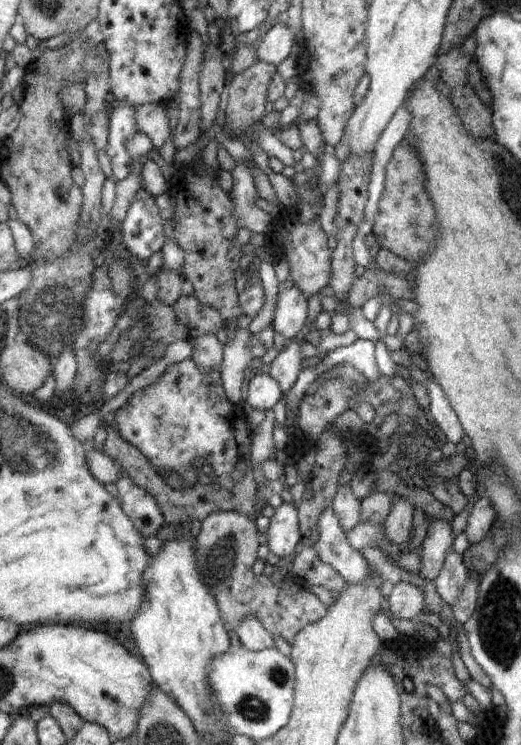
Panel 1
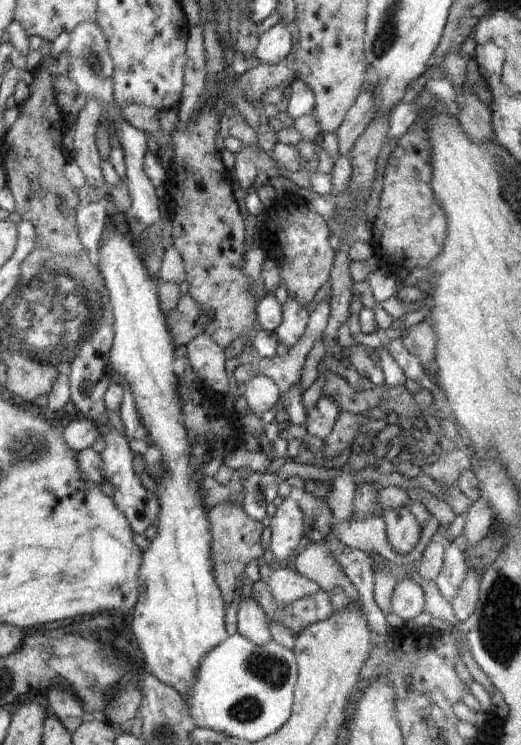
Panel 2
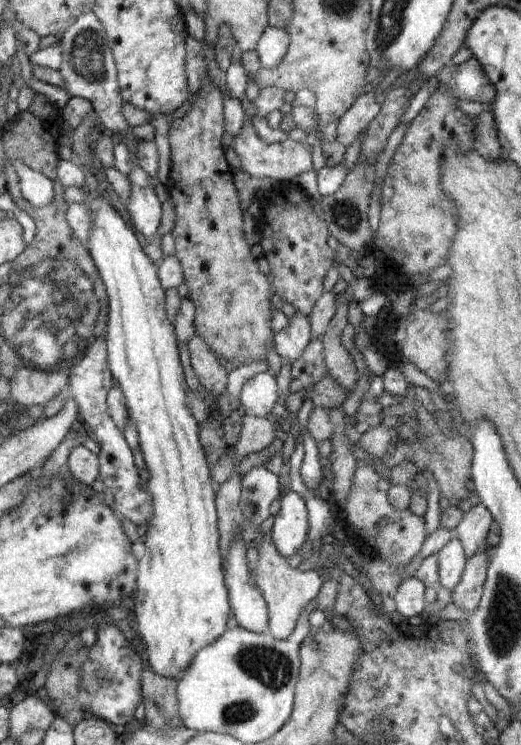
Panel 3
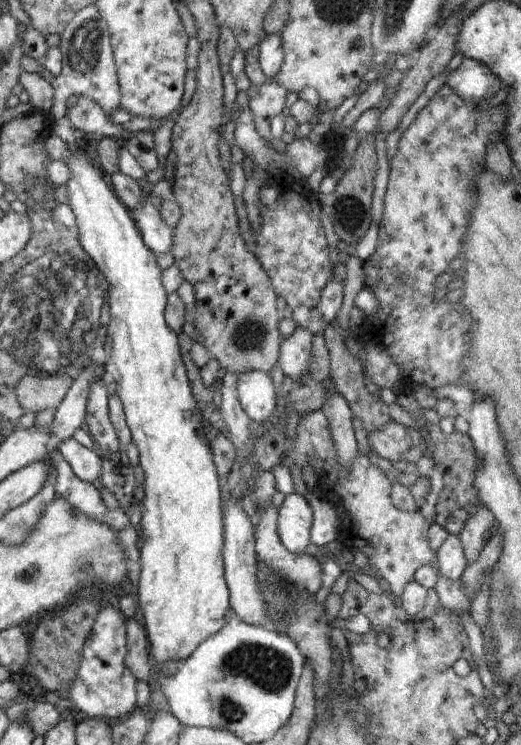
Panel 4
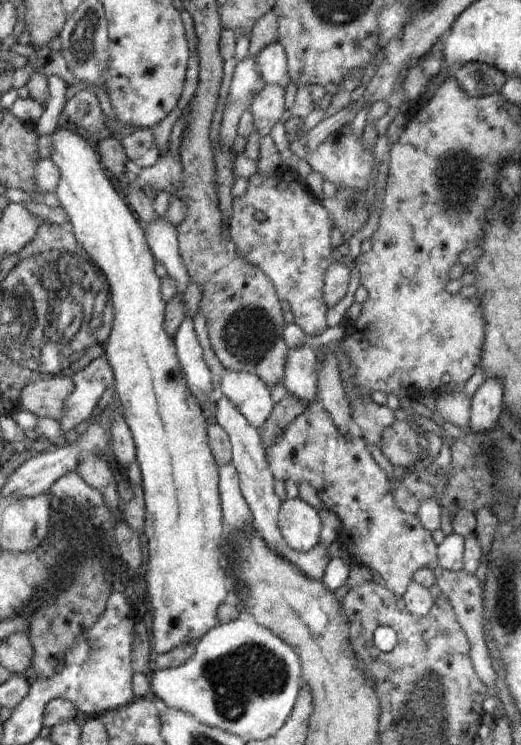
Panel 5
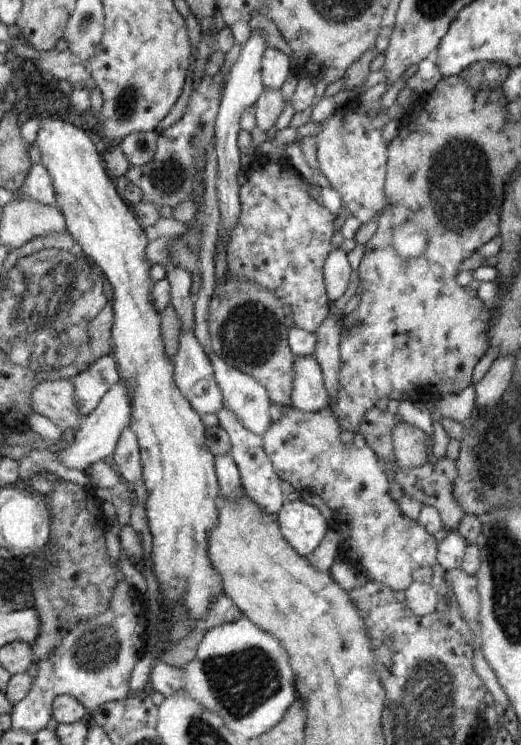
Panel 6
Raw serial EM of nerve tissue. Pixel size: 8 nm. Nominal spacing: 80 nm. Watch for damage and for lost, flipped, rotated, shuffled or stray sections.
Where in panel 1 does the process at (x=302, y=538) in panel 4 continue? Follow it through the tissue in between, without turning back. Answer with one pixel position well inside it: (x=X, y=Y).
(x=283, y=531)

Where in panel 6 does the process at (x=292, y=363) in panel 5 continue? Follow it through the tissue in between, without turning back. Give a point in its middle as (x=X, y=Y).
(x=309, y=395)

